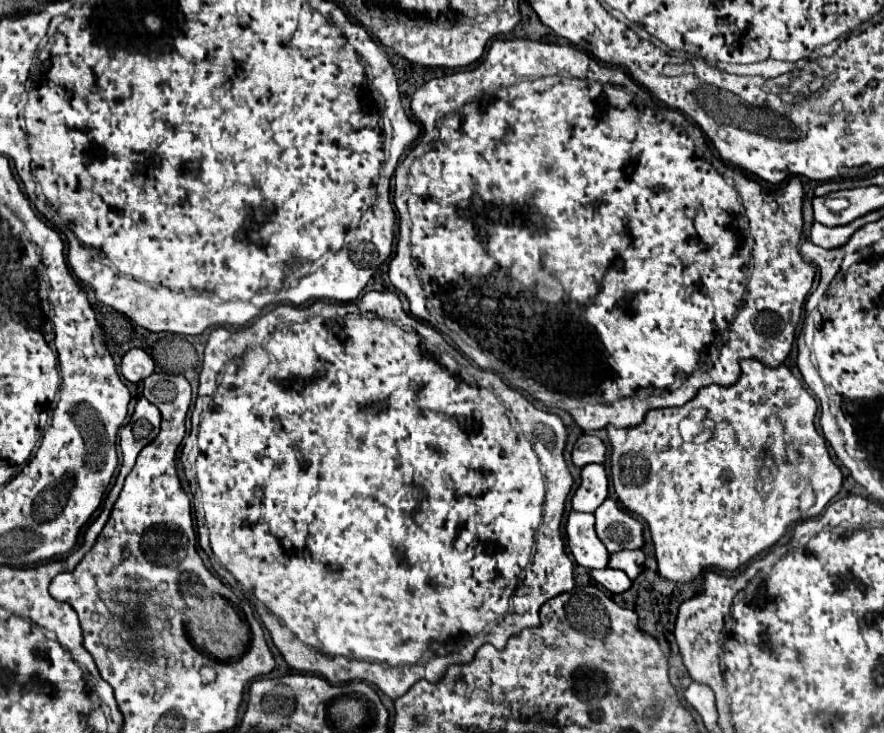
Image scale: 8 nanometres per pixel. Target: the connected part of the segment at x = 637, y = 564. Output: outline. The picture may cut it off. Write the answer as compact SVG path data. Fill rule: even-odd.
M621 550L611 554L609 568L623 570L631 580L635 580L643 570L643 562L645 562L645 554L641 550Z

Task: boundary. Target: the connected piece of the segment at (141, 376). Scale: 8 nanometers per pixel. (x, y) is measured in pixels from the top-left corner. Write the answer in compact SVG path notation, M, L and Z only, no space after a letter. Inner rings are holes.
M139 348L129 350L123 360L121 360L121 374L129 380L129 382L141 382L145 380L149 374L153 374L155 364L153 360Z

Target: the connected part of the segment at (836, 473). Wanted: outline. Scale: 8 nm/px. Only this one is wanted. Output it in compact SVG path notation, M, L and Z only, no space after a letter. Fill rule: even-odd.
M741 360L741 376L733 386L729 388L721 388L717 384L711 384L703 390L699 390L699 394L687 402L685 406L681 408L659 408L659 410L651 410L645 420L647 424L639 424L635 428L613 428L613 426L607 426L607 434L609 434L609 440L611 440L611 480L613 480L613 486L615 486L615 492L621 500L621 504L631 512L631 514L637 514L641 516L647 524L649 524L649 530L651 530L651 538L653 538L653 544L655 544L655 556L657 556L657 564L659 564L659 574L671 582L691 582L695 576L701 574L701 570L707 570L707 568L715 568L715 570L721 570L721 572L733 572L737 570L741 564L749 562L753 556L769 550L783 534L785 530L789 528L789 524L796 523L800 519L813 518L817 514L823 512L823 508L829 504L829 500L839 492L841 488L841 482L843 482L843 474L839 470L839 466L831 460L829 456L829 450L827 450L827 442L825 438L815 430L815 414L817 414L817 402L815 398L803 388L803 384L789 372L787 366L777 366L777 368L765 368L759 360ZM693 408L707 408L707 418L711 418L715 422L715 430L713 430L713 436L709 442L705 444L689 444L681 438L679 434L679 422L689 416L689 412ZM755 432L765 432L765 438L761 436L755 436ZM759 454L767 454L769 458L769 476L767 478L761 478L757 468L753 466L753 460L755 456Z

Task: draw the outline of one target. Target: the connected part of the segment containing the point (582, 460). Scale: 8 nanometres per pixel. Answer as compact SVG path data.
M585 434L577 440L573 450L573 464L577 468L583 468L587 464L603 464L607 456L607 448L601 438L593 434Z

